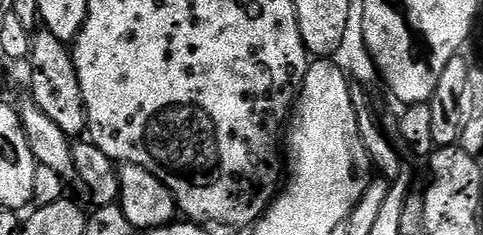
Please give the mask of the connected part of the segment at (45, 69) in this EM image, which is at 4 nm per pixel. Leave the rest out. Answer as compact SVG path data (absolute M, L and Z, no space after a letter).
M40 30L30 40L30 61L32 60L31 103L36 105L50 122L54 122L69 138L76 138L85 131L88 114L84 111L84 99L78 86L78 78L72 62L72 53L65 41L54 38L46 30Z

